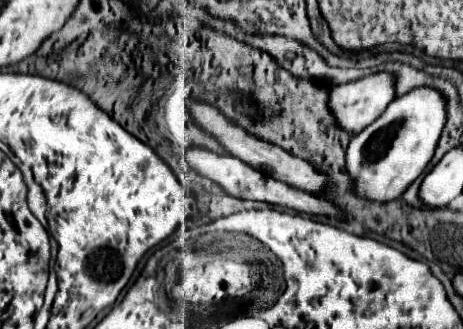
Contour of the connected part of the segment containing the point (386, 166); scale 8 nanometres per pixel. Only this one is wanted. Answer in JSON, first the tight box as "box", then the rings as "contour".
{"box":[346,87,444,203],"contour":[[[418,87],[394,99],[374,123],[352,137],[346,149],[346,175],[352,179],[356,195],[376,199],[378,203],[398,199],[432,159],[444,121],[444,99],[430,87]]]}

